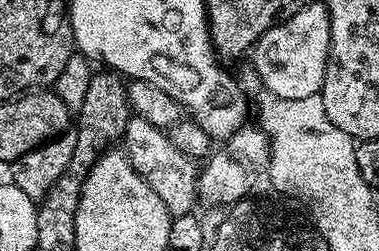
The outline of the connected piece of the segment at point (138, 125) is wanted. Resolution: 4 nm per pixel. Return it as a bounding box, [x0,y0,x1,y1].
[121,114,199,217]

